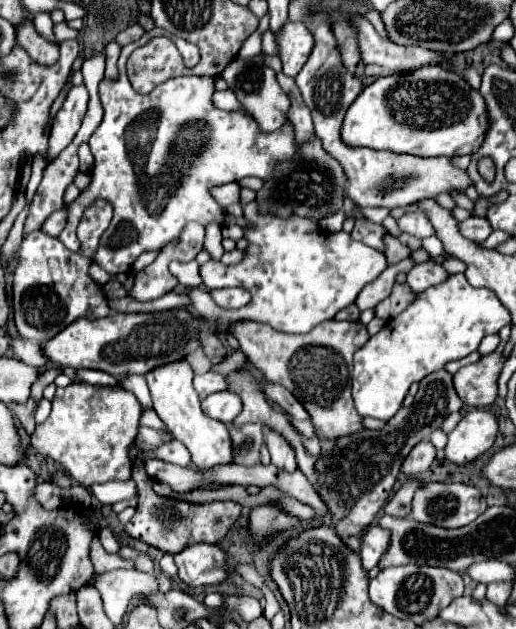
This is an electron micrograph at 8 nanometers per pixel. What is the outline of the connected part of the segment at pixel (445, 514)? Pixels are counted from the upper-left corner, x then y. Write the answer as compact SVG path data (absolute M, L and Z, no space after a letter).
M430 482L430 484L424 484L420 490L416 490L416 494L412 498L412 514L410 516L416 522L424 522L424 524L434 524L434 526L442 526L442 528L460 528L460 526L474 522L486 508L488 508L488 504L482 498L480 490L470 484Z

